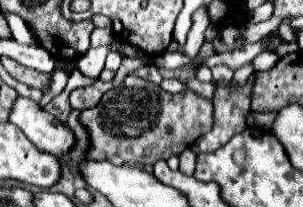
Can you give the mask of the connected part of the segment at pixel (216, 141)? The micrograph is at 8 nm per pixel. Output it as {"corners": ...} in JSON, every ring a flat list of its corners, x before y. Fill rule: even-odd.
{"corners":[[250,75,244,85,236,85,232,81,216,83,214,127,210,133,202,135,192,145,192,151,196,155,220,149,234,135,246,129,246,117,250,113,250,101,252,101,252,85,254,85,254,75]]}

